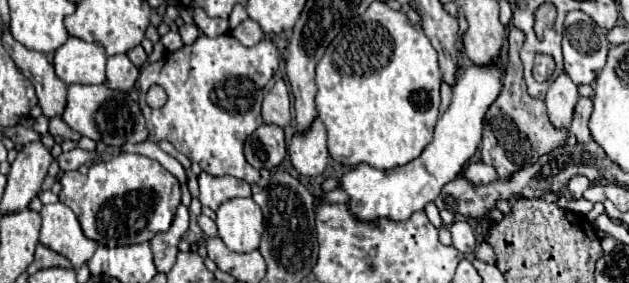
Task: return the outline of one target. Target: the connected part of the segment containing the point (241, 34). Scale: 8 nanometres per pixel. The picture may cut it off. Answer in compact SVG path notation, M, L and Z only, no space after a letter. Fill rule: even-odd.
M251 18L243 20L243 22L241 22L237 28L233 28L229 34L231 34L233 38L237 38L243 46L255 46L257 42L263 40L263 30L261 30L261 26L259 26L257 22L253 22Z

